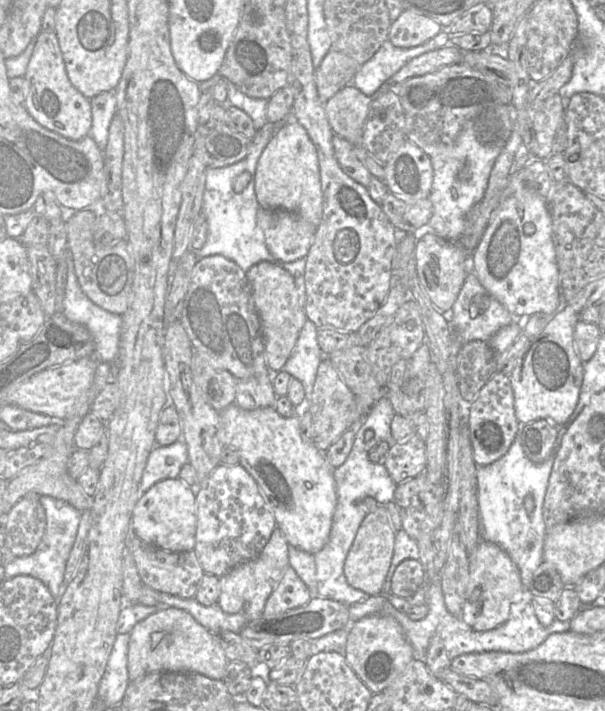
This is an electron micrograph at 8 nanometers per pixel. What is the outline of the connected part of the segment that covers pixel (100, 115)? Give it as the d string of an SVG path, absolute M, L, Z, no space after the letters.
M103 92L90 100L92 125L90 136L98 148L104 152L108 142L109 127L117 114L114 92Z

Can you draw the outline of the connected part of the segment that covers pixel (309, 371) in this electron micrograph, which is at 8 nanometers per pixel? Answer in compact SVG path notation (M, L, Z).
M307 319L291 355L281 370L302 383L305 391L304 408L309 408L318 367L324 358L318 345L317 330L315 324Z

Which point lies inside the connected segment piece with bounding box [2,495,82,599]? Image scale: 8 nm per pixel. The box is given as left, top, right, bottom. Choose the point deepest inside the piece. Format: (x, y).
(47, 563)

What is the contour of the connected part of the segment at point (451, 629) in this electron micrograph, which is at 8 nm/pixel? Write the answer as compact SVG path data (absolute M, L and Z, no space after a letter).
M440 576L429 580L426 584L425 604L428 606L428 614L419 621L413 621L405 613L396 610L386 595L368 596L349 606L349 617L351 623L369 615L379 614L393 617L400 624L407 640L412 645L414 659L424 662L430 641L434 636L442 639L450 660L453 660L459 655L468 653L495 651L516 654L528 652L541 645L550 635L570 630L570 621L563 622L558 619L555 619L550 626L543 627L537 619L531 600L527 598L511 605L509 618L502 625L489 631L475 631L461 617L455 617L447 610Z

